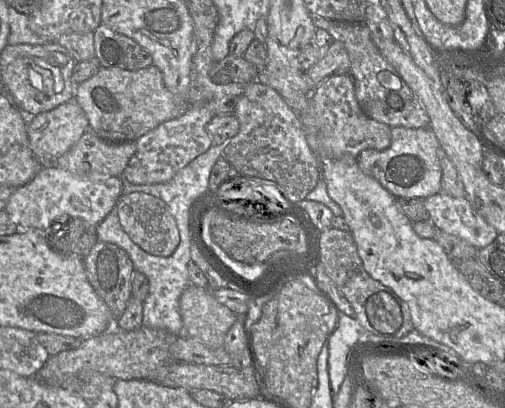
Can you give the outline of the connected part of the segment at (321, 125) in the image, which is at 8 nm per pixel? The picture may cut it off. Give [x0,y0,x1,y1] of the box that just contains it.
[300,73,391,162]

